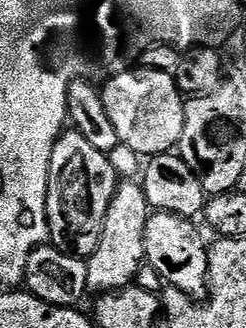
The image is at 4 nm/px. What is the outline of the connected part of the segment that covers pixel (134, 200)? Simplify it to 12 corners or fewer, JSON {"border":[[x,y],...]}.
{"border":[[119,181],[87,291],[126,289],[146,262],[151,213],[141,181]]}

